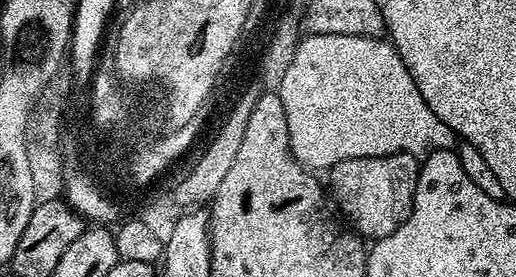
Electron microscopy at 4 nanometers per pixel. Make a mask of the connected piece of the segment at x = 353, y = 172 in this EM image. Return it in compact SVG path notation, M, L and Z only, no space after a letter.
M404 151L336 162L328 173L333 202L358 235L372 241L387 238L412 212L414 193L419 183L419 164L417 156Z

